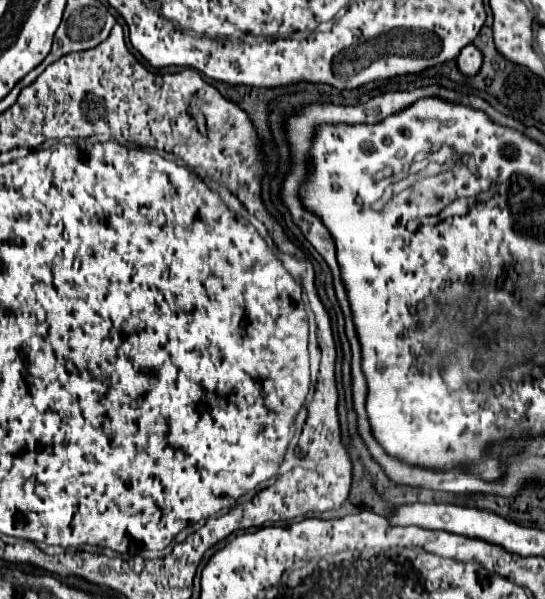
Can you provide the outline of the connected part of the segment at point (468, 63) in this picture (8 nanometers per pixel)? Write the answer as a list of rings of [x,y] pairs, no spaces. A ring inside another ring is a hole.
[[[468,44],[458,56],[458,68],[464,74],[472,76],[472,74],[476,74],[480,70],[480,66],[482,66],[482,52],[474,44]]]

